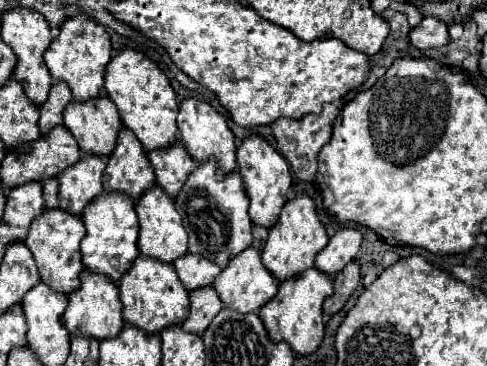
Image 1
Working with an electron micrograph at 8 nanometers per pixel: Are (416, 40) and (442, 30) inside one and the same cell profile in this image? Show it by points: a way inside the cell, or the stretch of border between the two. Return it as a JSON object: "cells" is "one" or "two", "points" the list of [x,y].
{"cells":"one","points":[[431,39]]}

